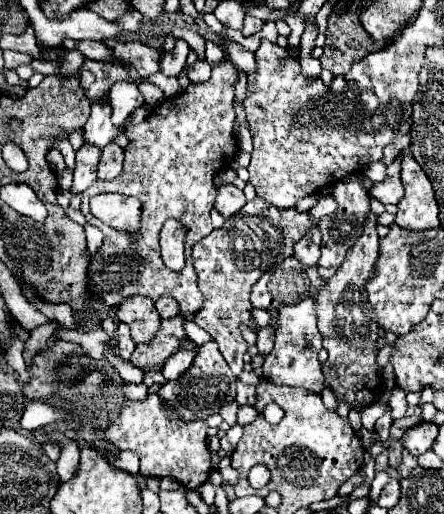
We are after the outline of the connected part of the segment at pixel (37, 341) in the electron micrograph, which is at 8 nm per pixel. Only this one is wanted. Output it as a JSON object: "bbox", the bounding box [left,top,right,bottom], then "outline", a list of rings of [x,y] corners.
{"bbox":[23,321,57,367],"outline":[[[51,321],[51,323],[41,325],[41,327],[37,327],[37,329],[31,331],[31,339],[25,343],[25,351],[23,351],[23,359],[25,359],[27,367],[31,367],[31,359],[33,359],[33,357],[45,347],[45,343],[51,339],[55,327],[57,327],[57,323]]]}

